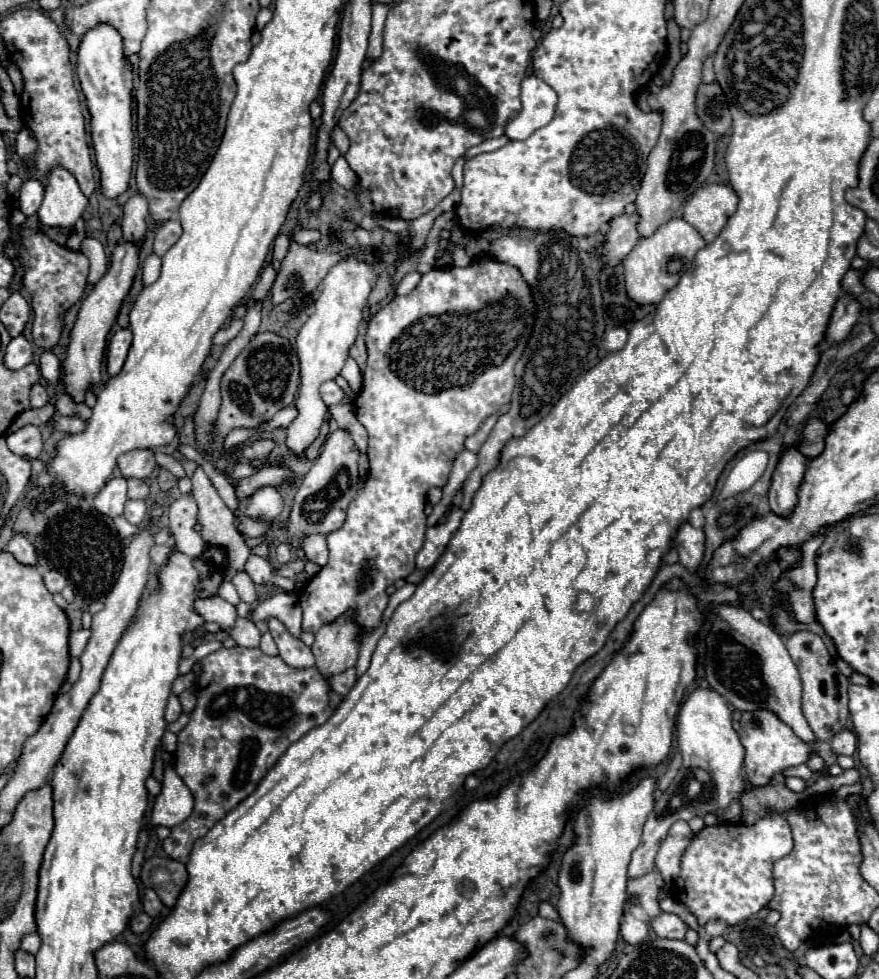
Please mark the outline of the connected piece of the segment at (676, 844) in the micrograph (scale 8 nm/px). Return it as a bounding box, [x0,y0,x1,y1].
[656,821,694,881]

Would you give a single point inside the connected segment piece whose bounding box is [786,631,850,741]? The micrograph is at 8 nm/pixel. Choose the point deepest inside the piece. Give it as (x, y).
(825, 704)

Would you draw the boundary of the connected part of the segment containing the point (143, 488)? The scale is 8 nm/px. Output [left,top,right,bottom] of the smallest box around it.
[128,479,148,499]

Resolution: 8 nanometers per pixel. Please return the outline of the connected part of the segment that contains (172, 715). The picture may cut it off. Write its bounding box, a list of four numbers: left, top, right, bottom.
[166,695,182,723]

